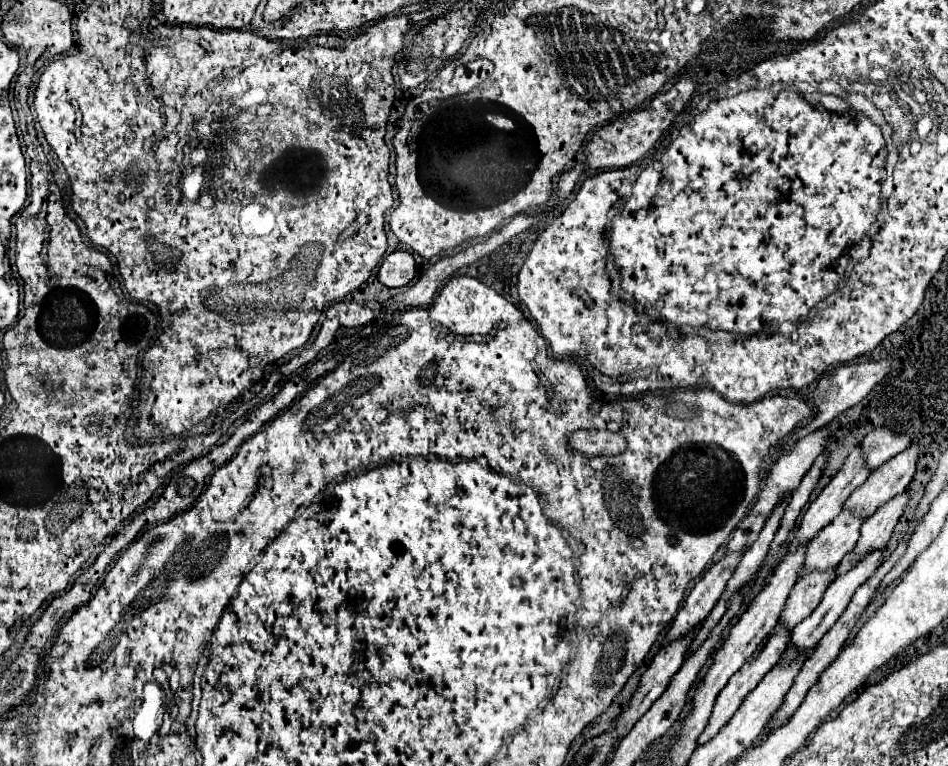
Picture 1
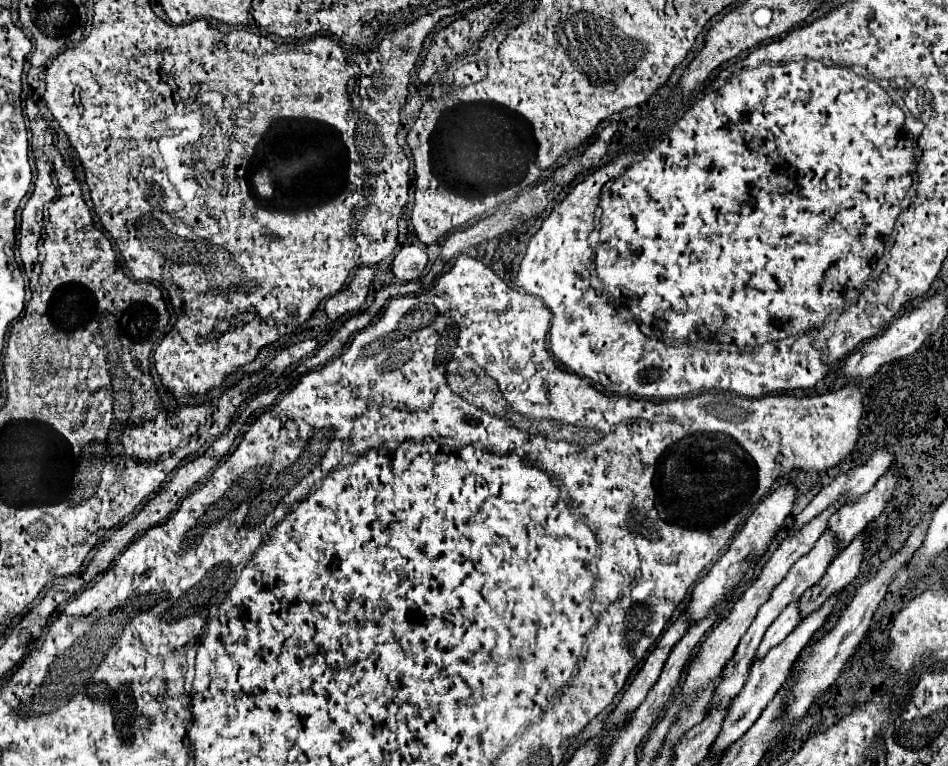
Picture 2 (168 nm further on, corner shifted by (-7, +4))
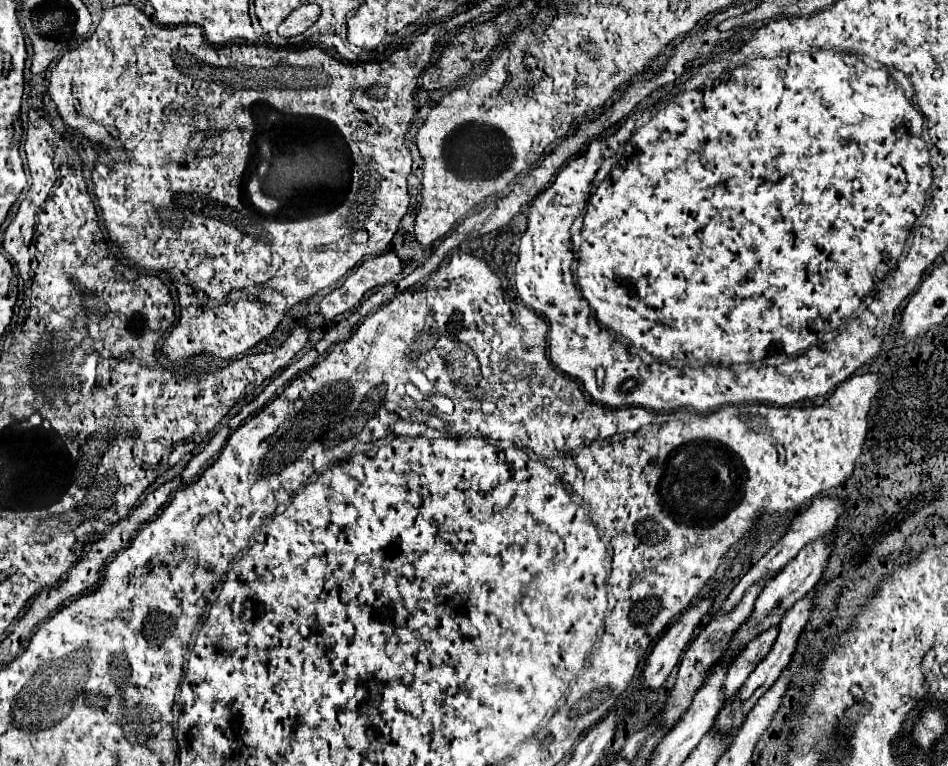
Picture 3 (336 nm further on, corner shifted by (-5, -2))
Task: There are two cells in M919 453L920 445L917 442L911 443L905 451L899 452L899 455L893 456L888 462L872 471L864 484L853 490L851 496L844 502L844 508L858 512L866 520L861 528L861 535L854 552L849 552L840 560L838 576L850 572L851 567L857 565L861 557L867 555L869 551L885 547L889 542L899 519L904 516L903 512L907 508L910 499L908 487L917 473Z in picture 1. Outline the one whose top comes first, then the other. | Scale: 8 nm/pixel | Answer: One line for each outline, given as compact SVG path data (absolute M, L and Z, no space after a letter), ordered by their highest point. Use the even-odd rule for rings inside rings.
M911 443L905 451L879 466L864 484L853 490L844 508L868 518L891 498L908 491L918 468L920 445Z
M908 491L891 498L883 506L880 506L872 516L866 518L861 528L861 535L854 552L849 552L838 565L838 576L851 571L851 567L857 565L861 557L887 545L897 523L909 502Z

